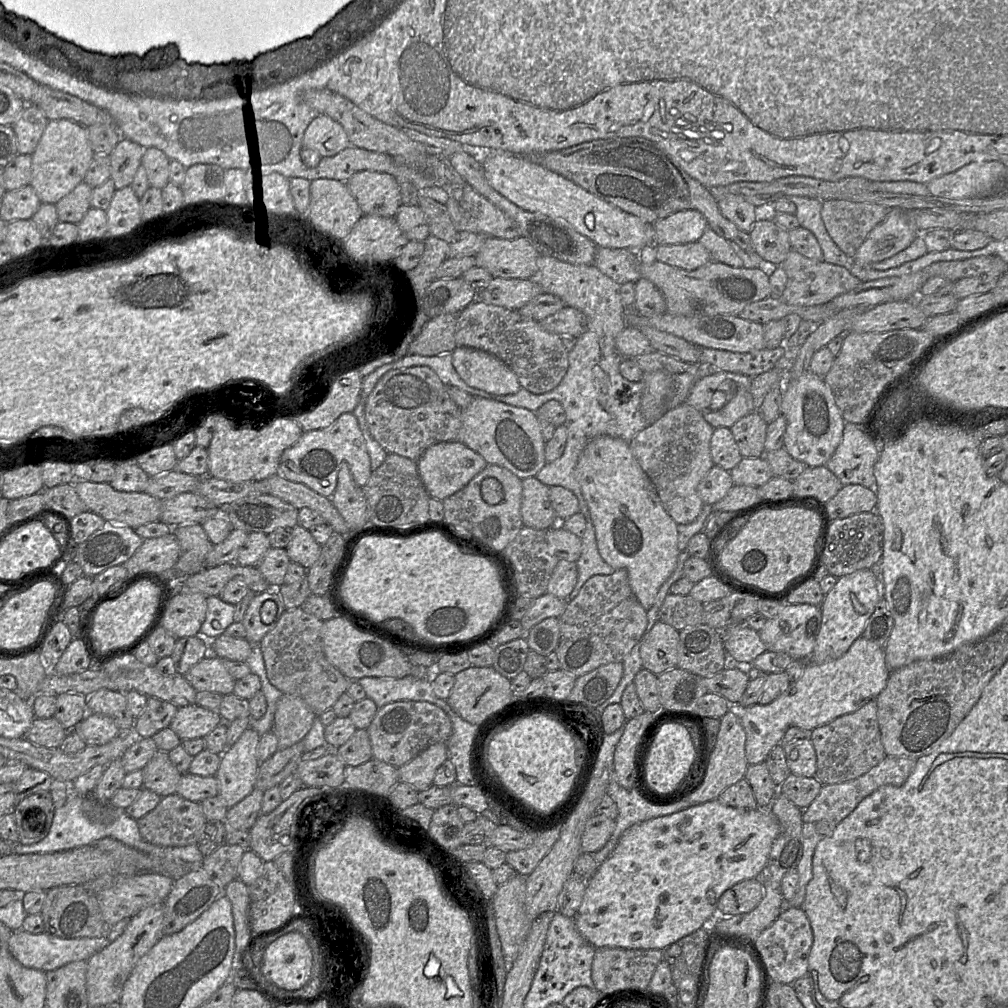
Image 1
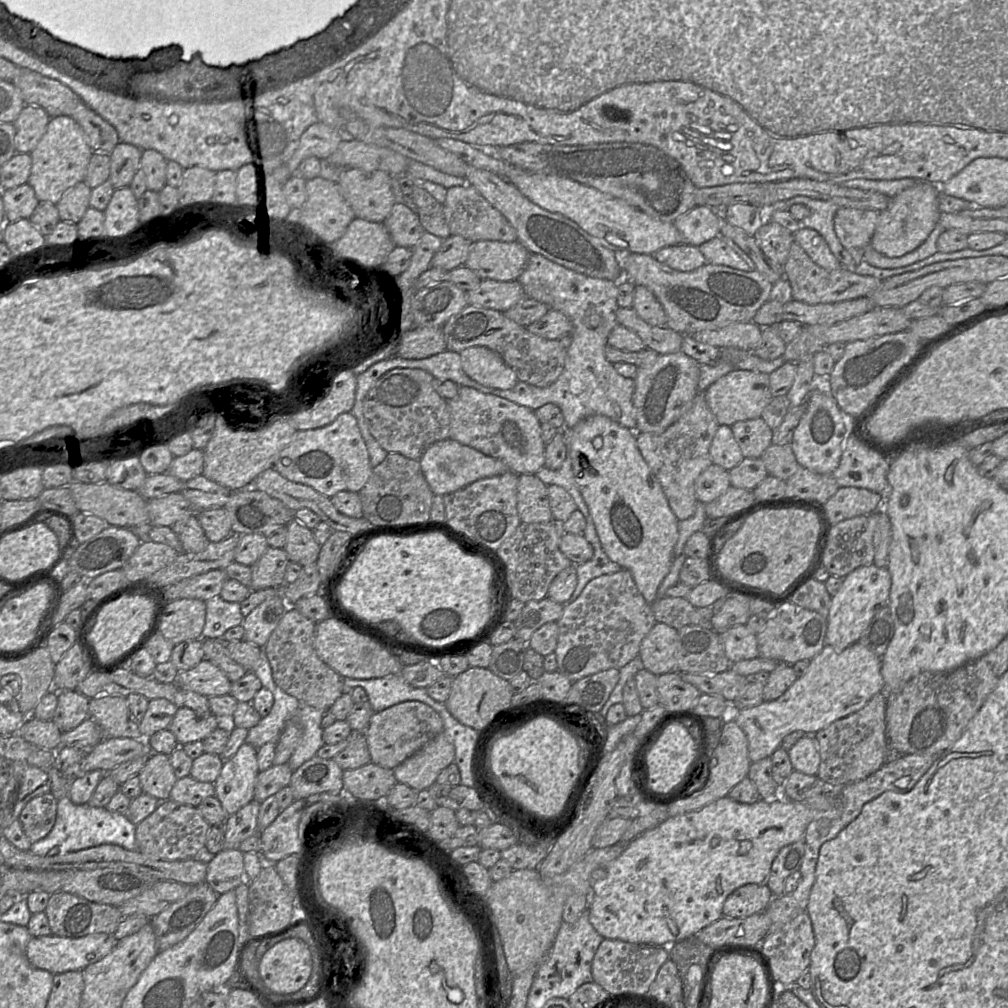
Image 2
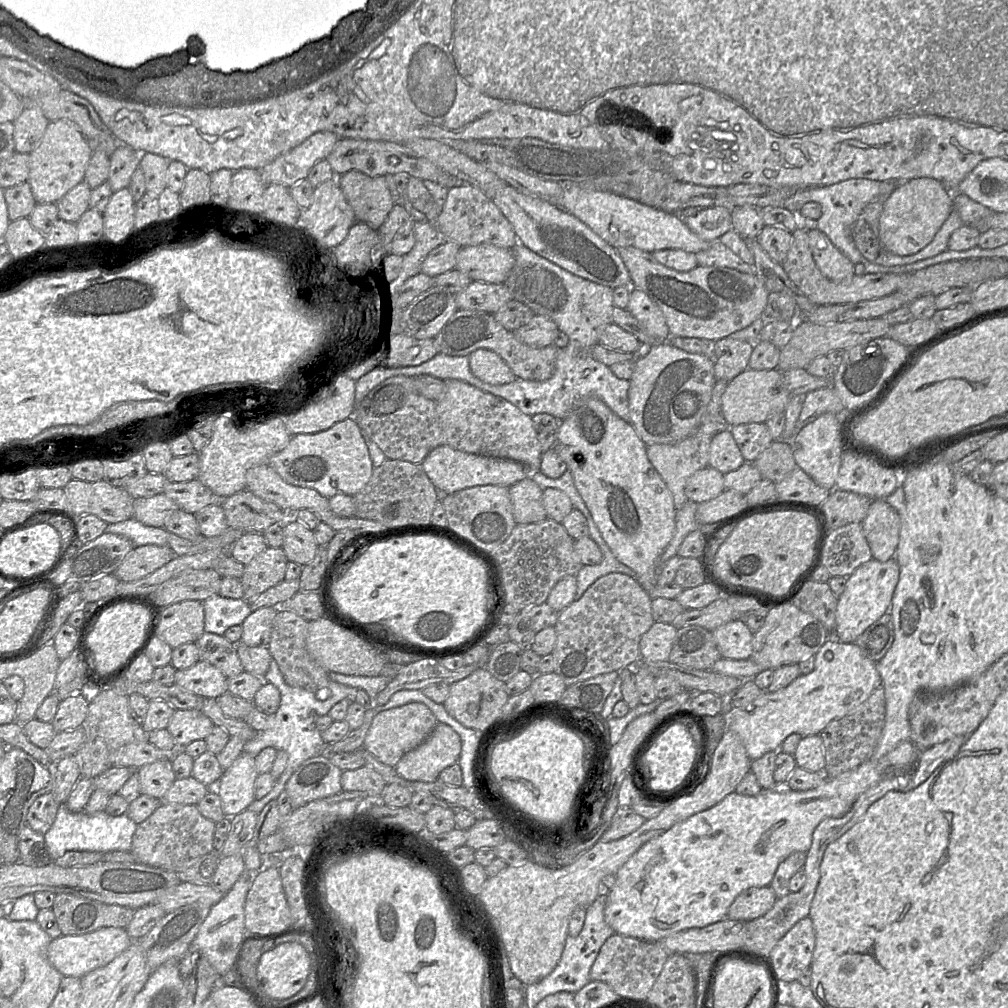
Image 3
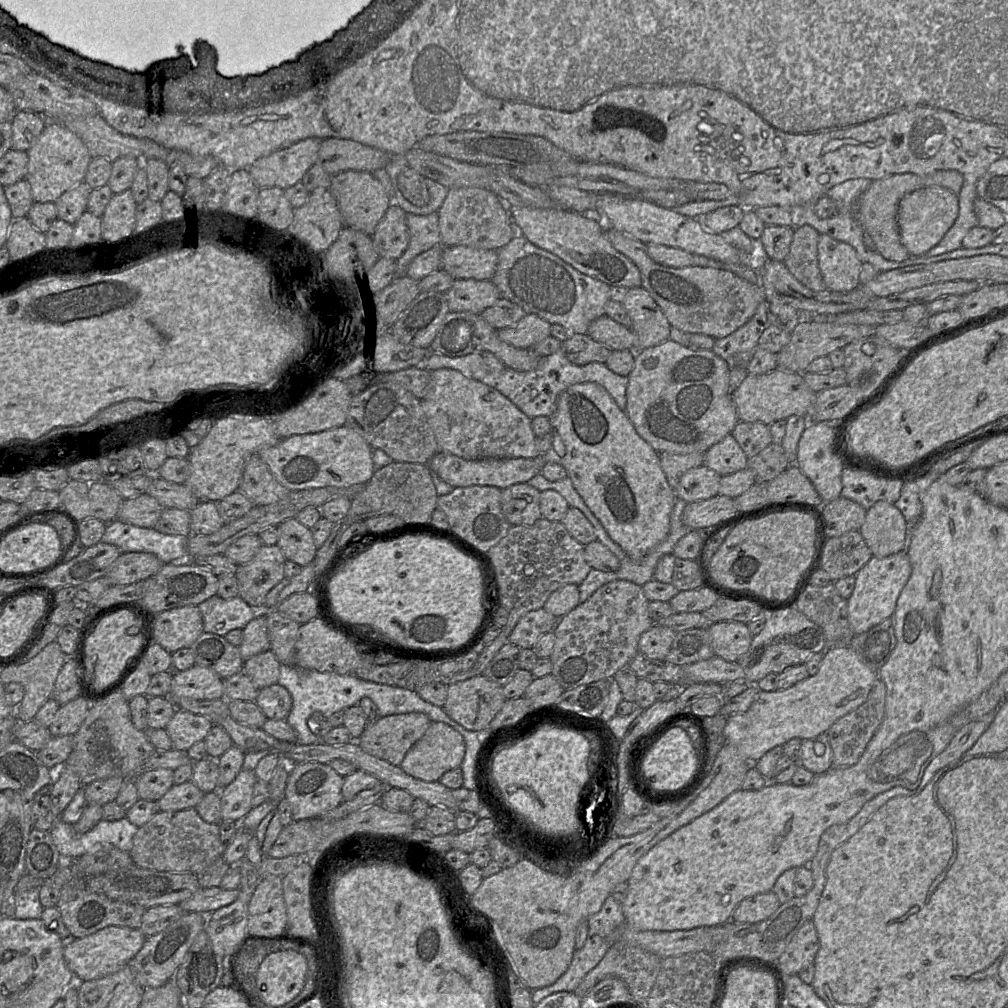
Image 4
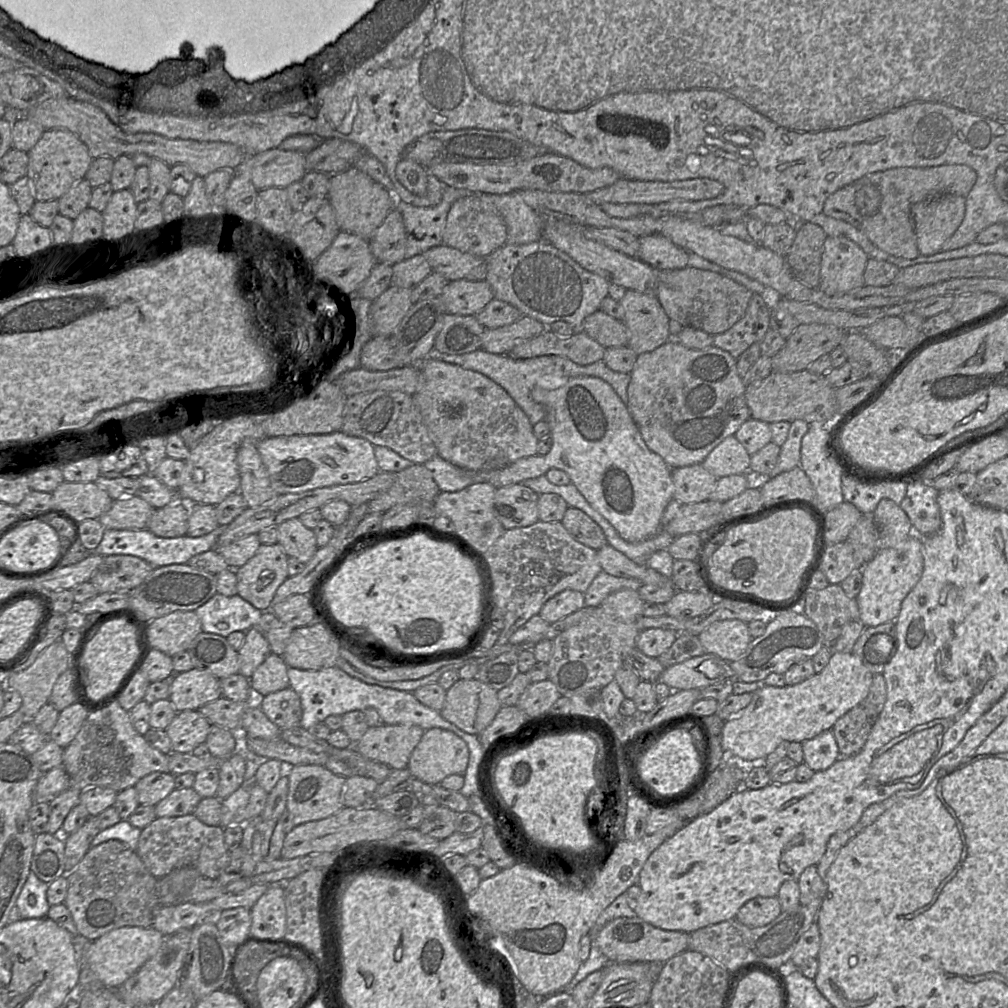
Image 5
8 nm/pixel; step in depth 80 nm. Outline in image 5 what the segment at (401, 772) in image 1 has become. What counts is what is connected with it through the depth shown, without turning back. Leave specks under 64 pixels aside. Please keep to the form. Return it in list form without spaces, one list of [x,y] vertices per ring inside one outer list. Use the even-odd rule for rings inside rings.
[[[442,728],[425,730],[411,753],[408,770],[424,783],[438,785],[450,775],[463,775],[469,762],[466,742],[452,731]]]

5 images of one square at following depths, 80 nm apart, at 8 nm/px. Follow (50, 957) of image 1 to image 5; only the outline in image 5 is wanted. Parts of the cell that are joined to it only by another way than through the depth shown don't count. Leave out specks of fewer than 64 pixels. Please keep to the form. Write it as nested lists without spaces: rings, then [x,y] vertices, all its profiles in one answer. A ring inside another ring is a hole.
[[[125,926],[111,930],[91,941],[88,948],[89,966],[105,987],[117,989],[156,954],[164,937],[152,927]]]

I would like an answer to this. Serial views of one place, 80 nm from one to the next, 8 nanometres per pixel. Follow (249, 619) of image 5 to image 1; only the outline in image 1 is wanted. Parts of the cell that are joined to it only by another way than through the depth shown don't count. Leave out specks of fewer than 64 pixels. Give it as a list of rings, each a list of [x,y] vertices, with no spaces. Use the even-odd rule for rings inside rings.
[[[219,596],[207,599],[207,615],[200,629],[200,635],[212,641],[224,634],[227,627],[234,622],[235,605],[227,603]]]

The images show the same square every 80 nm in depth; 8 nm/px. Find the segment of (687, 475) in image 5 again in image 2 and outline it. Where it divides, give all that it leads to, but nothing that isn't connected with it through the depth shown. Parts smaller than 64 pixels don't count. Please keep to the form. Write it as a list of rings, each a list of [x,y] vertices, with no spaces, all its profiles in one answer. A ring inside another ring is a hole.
[[[712,463],[695,482],[697,501],[705,504],[710,503],[723,495],[730,486],[729,471]]]

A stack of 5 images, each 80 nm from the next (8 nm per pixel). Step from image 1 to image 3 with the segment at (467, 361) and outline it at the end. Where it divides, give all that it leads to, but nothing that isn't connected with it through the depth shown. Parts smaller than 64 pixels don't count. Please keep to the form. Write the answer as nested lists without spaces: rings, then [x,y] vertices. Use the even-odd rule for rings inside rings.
[[[480,348],[468,355],[475,377],[490,385],[504,385],[516,379],[506,362],[494,351]]]

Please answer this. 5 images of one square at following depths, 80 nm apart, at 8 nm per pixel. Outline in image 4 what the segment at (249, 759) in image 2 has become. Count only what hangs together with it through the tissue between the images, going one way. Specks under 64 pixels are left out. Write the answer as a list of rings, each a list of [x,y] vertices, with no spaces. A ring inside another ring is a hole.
[[[242,769],[229,785],[218,790],[222,821],[241,822],[243,820],[253,808],[252,796],[257,780],[254,771]]]

